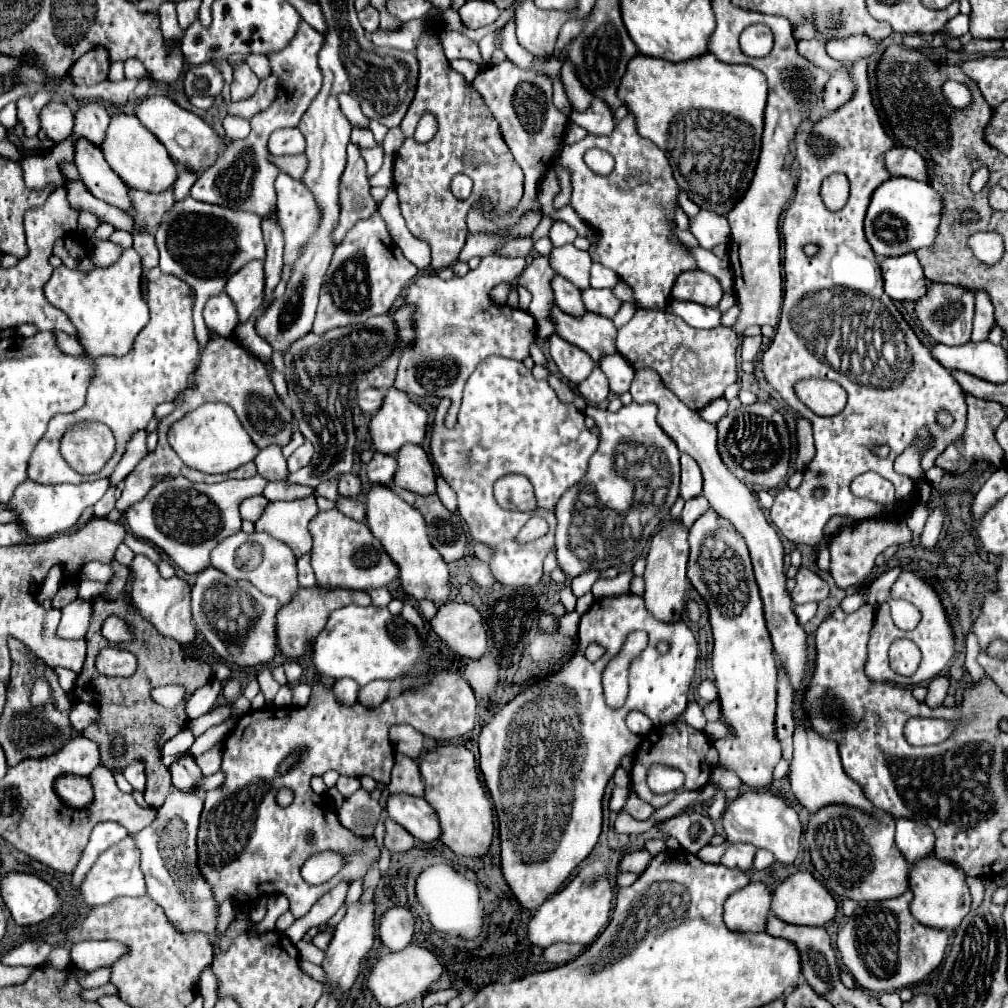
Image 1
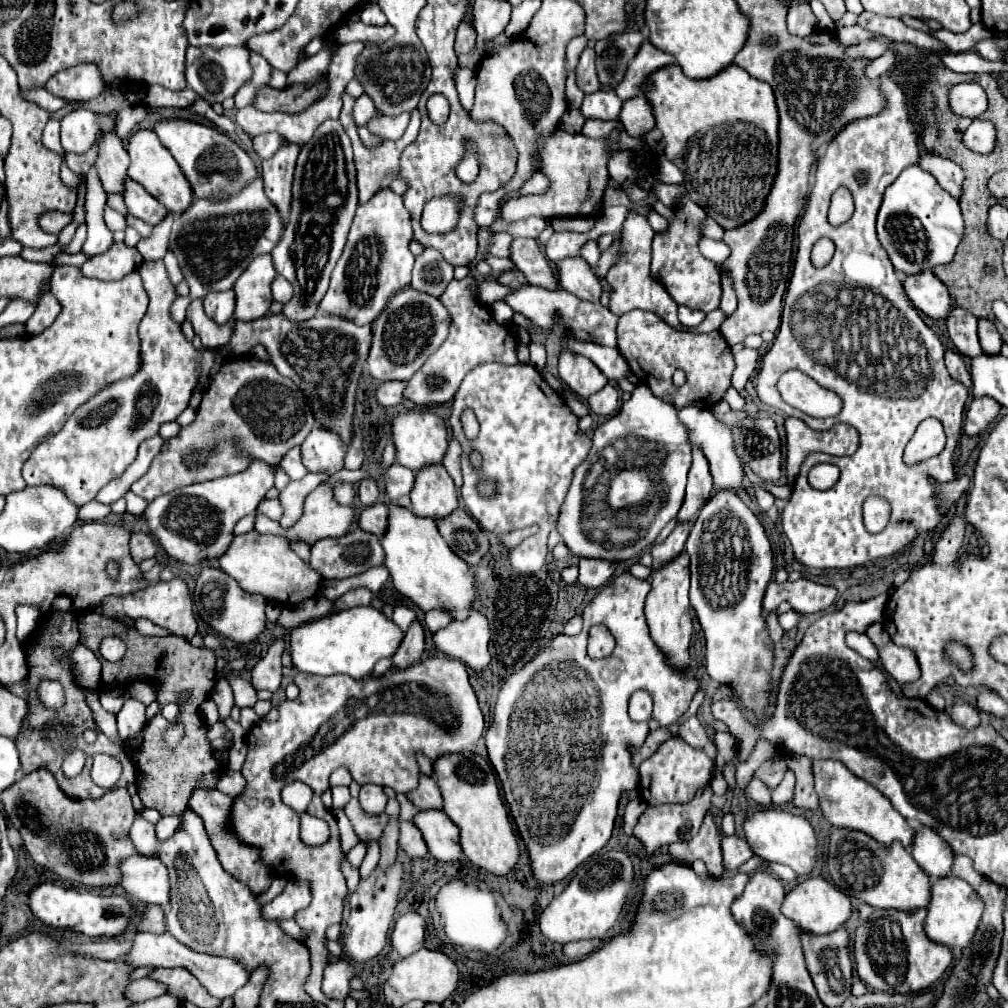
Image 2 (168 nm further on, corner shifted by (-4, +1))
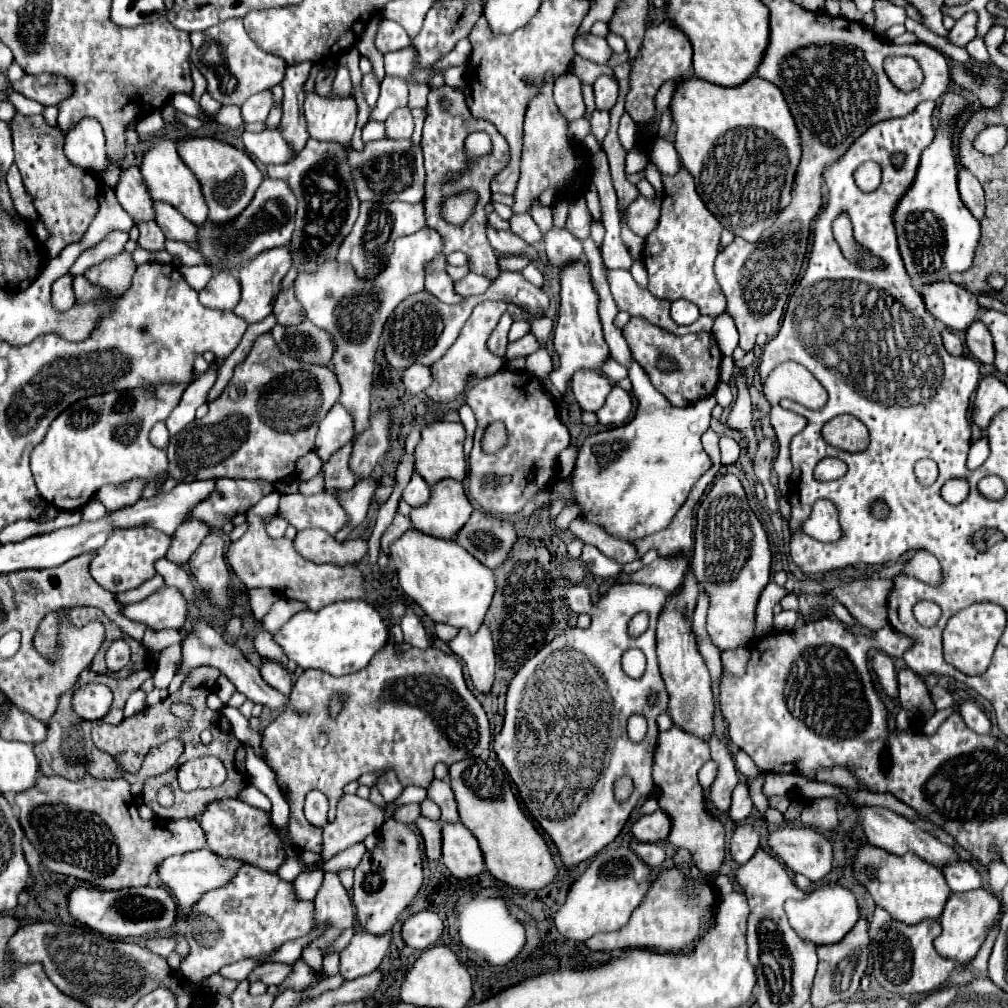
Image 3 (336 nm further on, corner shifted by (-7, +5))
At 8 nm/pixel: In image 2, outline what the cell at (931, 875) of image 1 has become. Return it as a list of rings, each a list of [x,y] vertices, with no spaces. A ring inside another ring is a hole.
[[[949,876],[949,878],[937,878],[931,884],[931,900],[927,906],[927,918],[925,918],[925,932],[933,942],[945,944],[951,950],[963,950],[971,944],[975,928],[983,914],[983,900],[977,896],[977,892],[961,878]]]

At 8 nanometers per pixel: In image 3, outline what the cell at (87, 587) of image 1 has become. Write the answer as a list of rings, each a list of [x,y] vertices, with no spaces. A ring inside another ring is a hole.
[[[192,518],[188,524],[180,526],[176,530],[176,534],[172,536],[172,544],[170,544],[166,558],[176,564],[186,564],[190,554],[200,546],[200,542],[208,536],[208,532],[210,532],[210,528],[206,524]]]

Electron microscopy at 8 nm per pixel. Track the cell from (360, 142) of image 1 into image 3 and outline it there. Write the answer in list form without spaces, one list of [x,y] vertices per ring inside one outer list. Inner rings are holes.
[[[378,16],[378,18],[370,20],[368,26],[366,26],[366,30],[364,30],[364,34],[362,34],[362,38],[360,38],[358,44],[356,44],[356,48],[360,50],[360,54],[366,56],[366,58],[370,58],[370,62],[372,62],[372,66],[374,66],[374,74],[378,76],[378,80],[384,78],[384,60],[382,60],[384,54],[376,48],[374,38],[376,38],[378,24],[380,24],[382,20],[384,20],[384,16]]]

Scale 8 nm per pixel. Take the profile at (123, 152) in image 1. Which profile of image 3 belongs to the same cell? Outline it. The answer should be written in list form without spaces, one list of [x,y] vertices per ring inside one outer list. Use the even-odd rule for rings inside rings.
[[[162,140],[160,144],[156,144],[152,150],[148,150],[144,154],[144,160],[142,160],[142,168],[140,168],[146,184],[148,184],[148,190],[150,190],[150,196],[158,202],[166,202],[170,206],[174,206],[182,216],[186,216],[190,222],[194,222],[196,226],[204,224],[208,220],[208,206],[206,206],[206,200],[204,200],[204,194],[202,194],[202,188],[198,184],[198,178],[190,172],[190,168],[182,162],[182,158],[178,156],[176,152],[176,146],[174,142],[168,142],[168,140]]]

